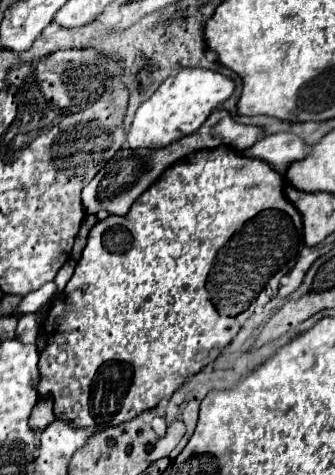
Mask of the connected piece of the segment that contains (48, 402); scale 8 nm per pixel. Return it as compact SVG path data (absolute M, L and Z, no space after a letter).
M42 395L38 397L38 403L32 411L32 429L44 429L44 425L48 425L48 421L52 421L52 397L50 395Z

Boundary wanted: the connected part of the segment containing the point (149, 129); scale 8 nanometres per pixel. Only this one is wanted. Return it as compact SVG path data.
M200 67L180 69L178 73L170 75L156 89L156 93L138 107L134 121L132 121L132 127L128 131L128 145L132 149L136 149L136 147L160 147L160 145L170 145L172 141L178 141L184 135L190 135L232 93L234 93L234 81L230 77L224 77L216 71L200 69Z

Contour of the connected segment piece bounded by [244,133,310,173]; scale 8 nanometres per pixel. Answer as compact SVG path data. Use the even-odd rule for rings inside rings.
M276 133L276 135L266 135L256 145L252 145L252 149L246 149L244 153L246 157L264 159L276 171L286 173L286 169L292 163L302 161L310 153L310 147L306 145L304 139L300 139L294 133Z

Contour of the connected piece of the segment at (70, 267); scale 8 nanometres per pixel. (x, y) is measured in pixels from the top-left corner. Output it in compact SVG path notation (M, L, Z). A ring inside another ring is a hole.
M69 259L58 271L56 275L56 279L54 279L54 283L56 283L56 295L60 295L62 291L64 291L64 287L66 287L66 283L70 281L70 278L72 277L77 262L73 259Z

